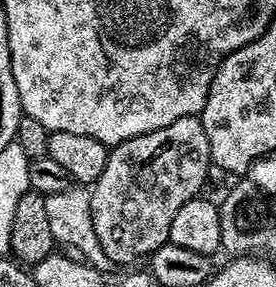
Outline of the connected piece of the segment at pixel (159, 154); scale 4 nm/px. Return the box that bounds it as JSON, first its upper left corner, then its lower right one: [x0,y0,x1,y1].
[90,117,213,267]

